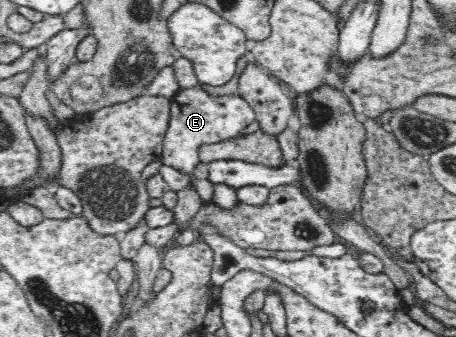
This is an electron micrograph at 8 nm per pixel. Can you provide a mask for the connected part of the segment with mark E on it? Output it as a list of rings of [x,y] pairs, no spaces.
[[[200,83],[188,89],[180,89],[170,104],[169,127],[163,139],[163,150],[159,160],[192,179],[195,167],[201,162],[198,153],[200,143],[218,143],[236,137],[254,120],[254,110],[240,95],[214,97],[202,90]]]

